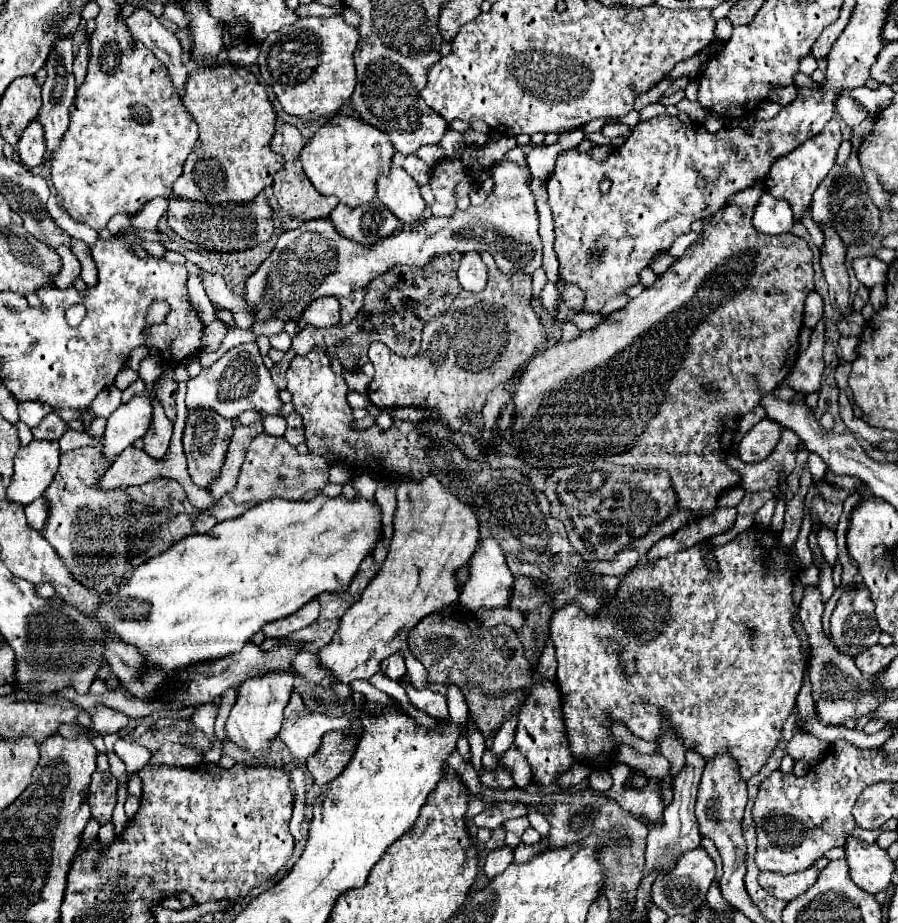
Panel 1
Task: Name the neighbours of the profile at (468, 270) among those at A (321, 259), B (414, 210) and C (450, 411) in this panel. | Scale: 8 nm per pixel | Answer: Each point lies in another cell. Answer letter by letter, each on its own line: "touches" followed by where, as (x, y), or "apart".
A: touches (471, 250)
B: apart
C: touches (487, 276)

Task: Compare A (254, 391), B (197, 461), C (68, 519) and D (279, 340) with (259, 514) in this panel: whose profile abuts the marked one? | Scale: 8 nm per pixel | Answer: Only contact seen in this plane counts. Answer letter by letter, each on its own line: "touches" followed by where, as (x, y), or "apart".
A: apart
B: apart
C: touches (118, 584)
D: apart

